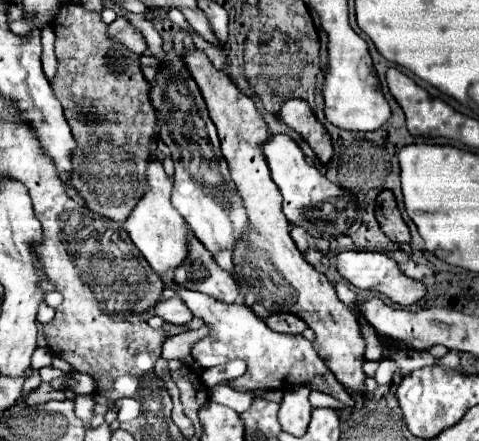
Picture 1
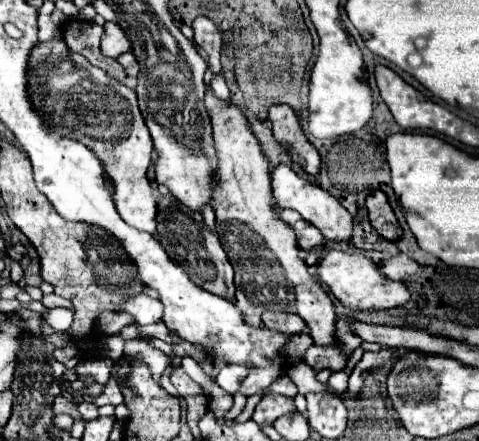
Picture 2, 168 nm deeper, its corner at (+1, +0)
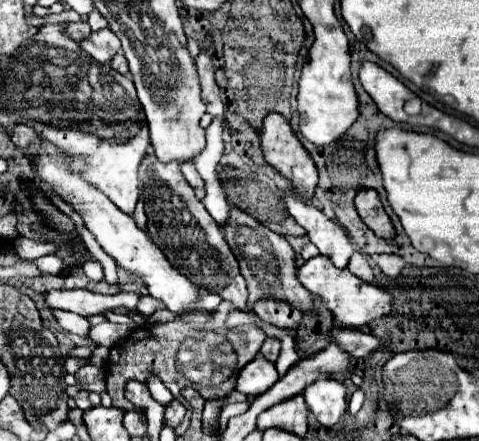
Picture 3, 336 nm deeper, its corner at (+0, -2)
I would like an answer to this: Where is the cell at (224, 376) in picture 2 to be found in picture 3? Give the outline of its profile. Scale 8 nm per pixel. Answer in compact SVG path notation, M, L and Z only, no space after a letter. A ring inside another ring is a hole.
M257 354L255 360L251 360L245 368L241 368L237 378L237 390L247 396L259 396L267 392L277 380L279 372L273 362L269 362L263 354Z

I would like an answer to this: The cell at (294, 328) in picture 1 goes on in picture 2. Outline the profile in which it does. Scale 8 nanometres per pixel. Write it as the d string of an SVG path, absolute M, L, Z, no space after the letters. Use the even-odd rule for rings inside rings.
M264 312L262 314L262 324L270 330L276 330L276 332L282 332L286 336L292 336L292 334L300 334L306 324L300 316L296 314L286 314L286 312Z

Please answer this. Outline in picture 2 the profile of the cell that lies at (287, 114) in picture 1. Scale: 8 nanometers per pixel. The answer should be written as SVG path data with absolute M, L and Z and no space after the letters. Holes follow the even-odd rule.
M288 104L272 106L268 118L272 122L272 130L276 134L276 140L282 142L282 144L288 144L302 158L298 162L300 162L300 166L304 168L306 174L316 176L320 172L322 160L320 160L318 150L304 136L300 120L298 120L294 108L290 108Z

